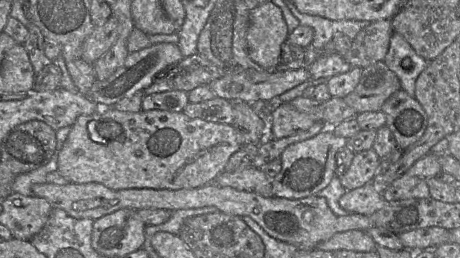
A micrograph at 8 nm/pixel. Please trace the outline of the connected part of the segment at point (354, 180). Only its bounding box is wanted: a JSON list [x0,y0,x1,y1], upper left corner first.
[339,149,380,190]

